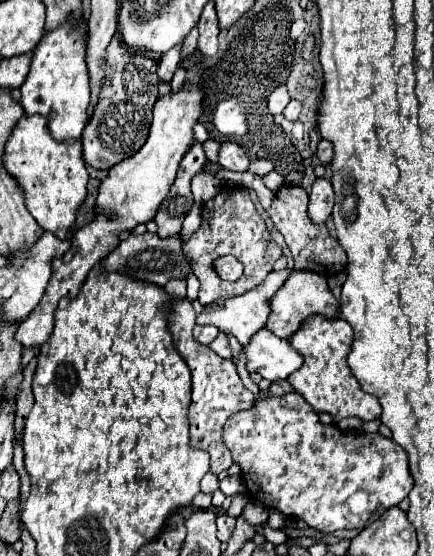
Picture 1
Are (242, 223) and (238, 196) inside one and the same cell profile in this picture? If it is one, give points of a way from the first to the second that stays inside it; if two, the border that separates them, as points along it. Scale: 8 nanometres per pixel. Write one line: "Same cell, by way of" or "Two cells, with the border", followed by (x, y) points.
Same cell, by way of (238, 222)

